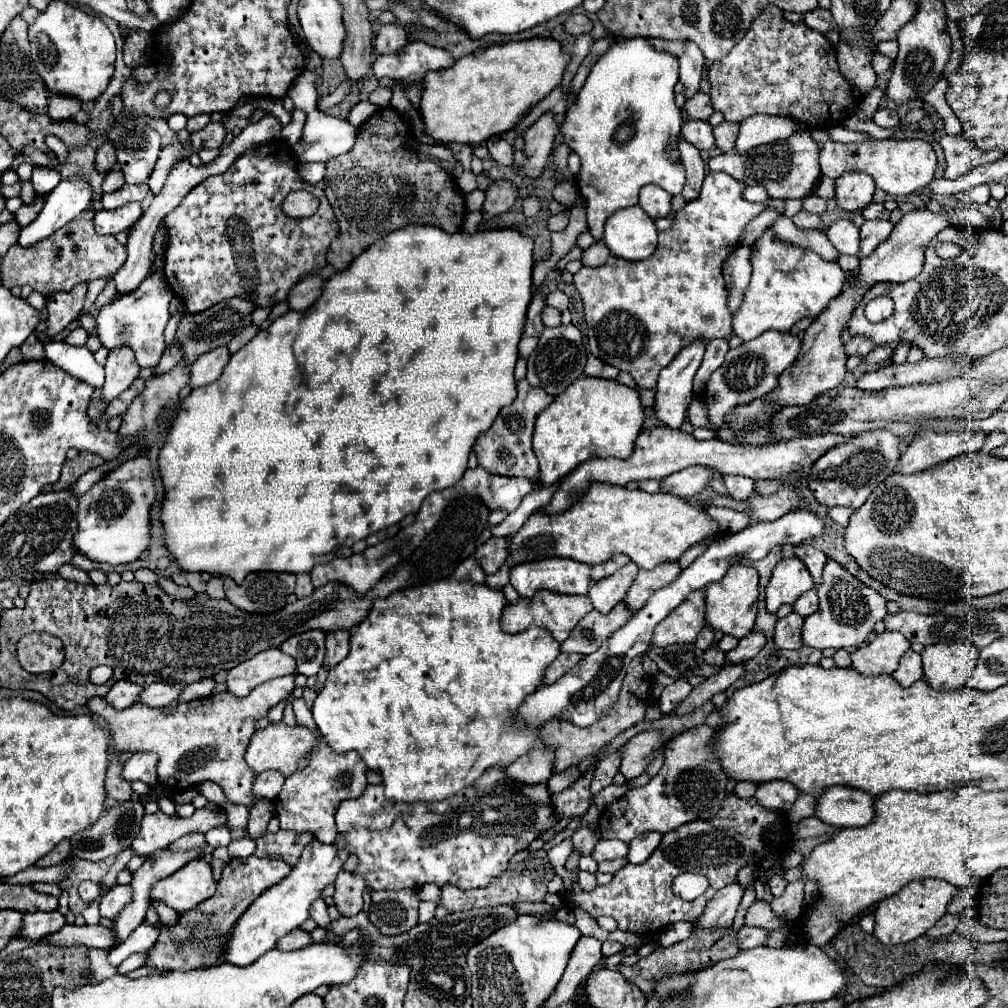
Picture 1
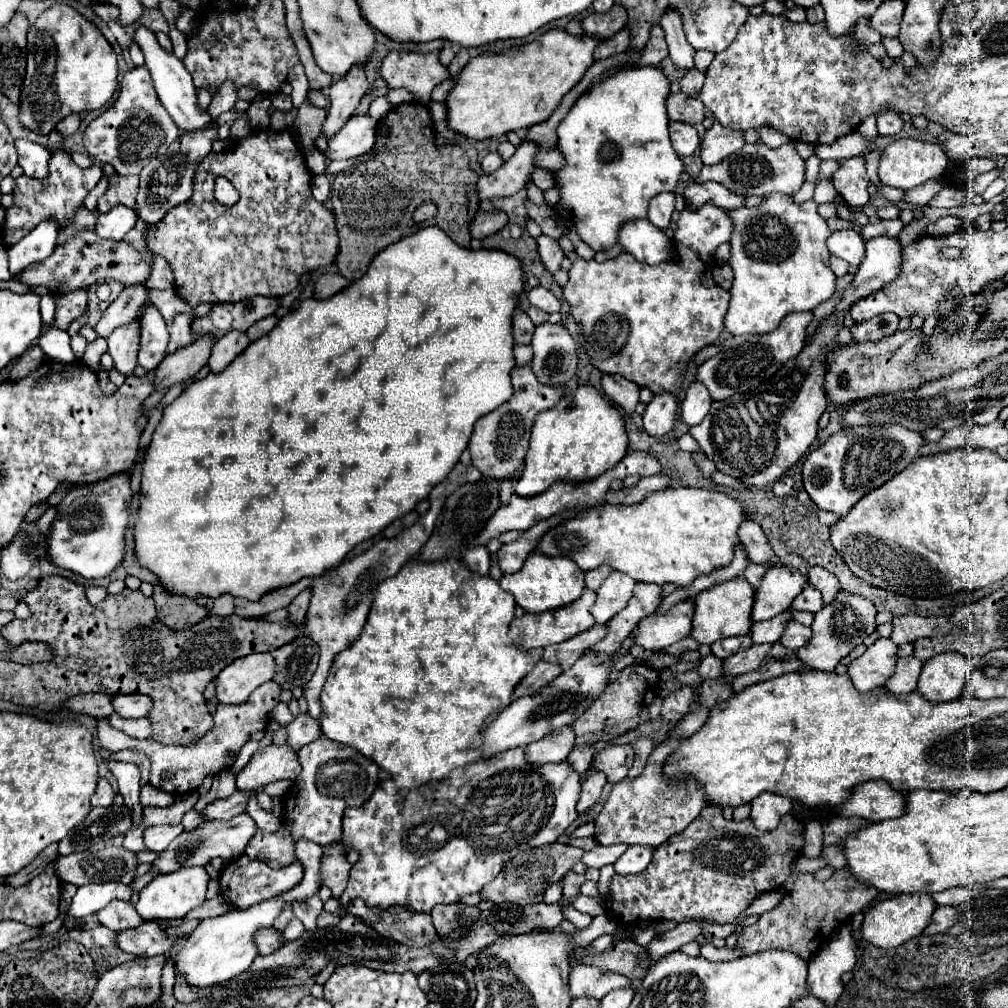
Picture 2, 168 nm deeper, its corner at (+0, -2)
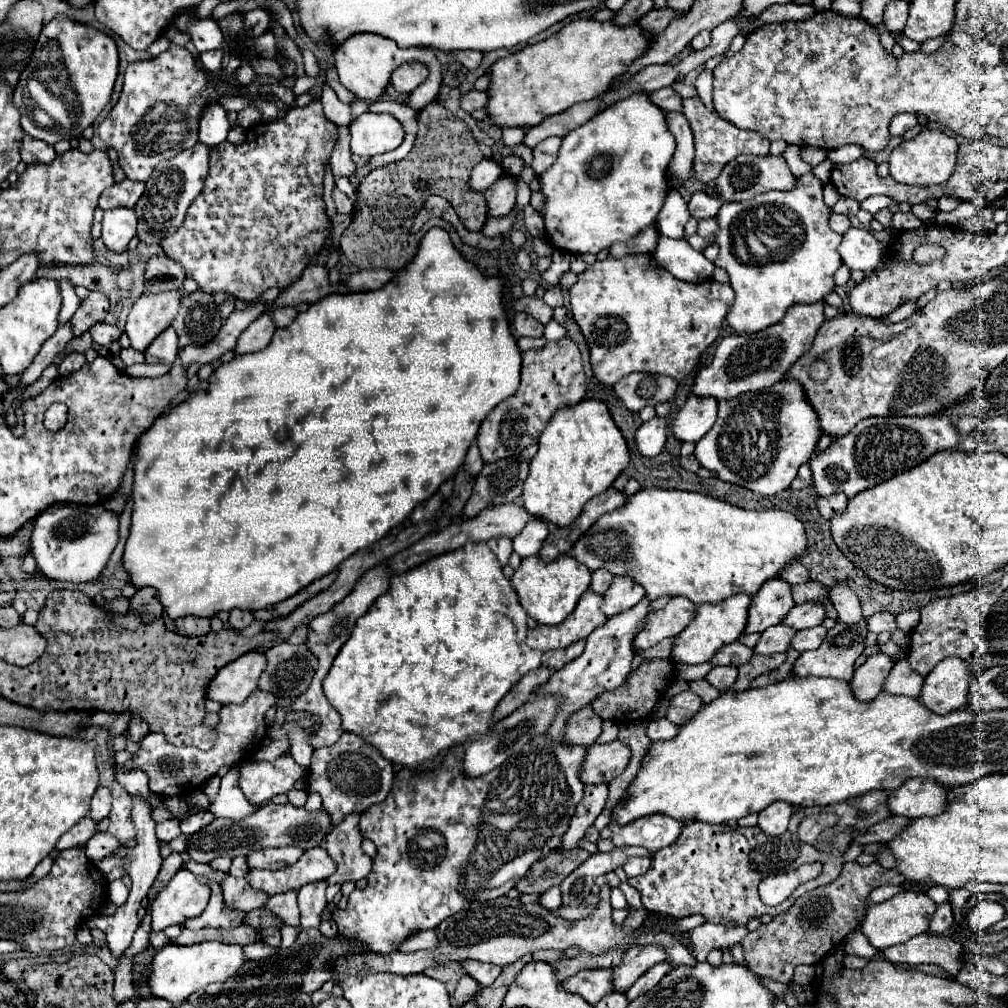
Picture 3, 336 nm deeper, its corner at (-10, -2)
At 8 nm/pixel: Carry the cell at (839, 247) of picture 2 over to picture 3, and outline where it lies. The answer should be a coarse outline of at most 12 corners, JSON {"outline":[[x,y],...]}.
{"outline":[[850,228],[838,252],[846,266],[872,274],[886,256],[864,228]]}

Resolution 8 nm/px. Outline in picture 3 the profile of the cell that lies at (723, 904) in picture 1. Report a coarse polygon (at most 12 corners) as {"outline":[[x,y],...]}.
{"outline":[[632,946],[614,968],[614,990],[628,990],[658,962],[664,946]]}

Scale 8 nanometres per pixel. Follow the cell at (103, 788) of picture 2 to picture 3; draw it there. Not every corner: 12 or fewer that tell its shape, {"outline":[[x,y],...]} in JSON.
{"outline":[[100,786],[90,806],[90,818],[102,820],[112,810],[110,788]]}

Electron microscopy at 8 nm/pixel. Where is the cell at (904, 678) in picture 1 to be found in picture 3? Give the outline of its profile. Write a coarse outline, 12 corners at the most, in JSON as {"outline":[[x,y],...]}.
{"outline":[[898,660],[884,682],[890,694],[918,698],[924,676]]}

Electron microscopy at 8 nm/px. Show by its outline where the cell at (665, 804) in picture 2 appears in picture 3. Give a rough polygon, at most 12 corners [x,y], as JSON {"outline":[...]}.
{"outline":[[666,814],[618,826],[614,846],[644,846],[650,854],[674,844],[686,822]]}

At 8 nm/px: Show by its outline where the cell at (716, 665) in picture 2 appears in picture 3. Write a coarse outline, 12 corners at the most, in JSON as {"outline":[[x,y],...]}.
{"outline":[[716,666],[708,680],[720,692],[734,684],[738,668]]}

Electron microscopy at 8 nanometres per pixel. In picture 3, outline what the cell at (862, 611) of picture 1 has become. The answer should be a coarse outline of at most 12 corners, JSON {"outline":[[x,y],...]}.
{"outline":[[836,622],[816,650],[794,662],[798,676],[852,680],[868,622]]}

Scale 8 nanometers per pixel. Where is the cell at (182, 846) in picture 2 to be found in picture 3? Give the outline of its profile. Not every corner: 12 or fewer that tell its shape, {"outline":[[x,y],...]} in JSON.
{"outline":[[266,804],[188,836],[194,862],[322,846],[324,810]]}

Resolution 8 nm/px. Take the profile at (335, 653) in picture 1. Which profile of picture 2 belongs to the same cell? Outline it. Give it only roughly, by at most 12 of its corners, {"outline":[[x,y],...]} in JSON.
{"outline":[[428,510],[314,578],[304,634],[320,662],[304,686],[320,722],[334,656],[356,640],[378,582],[396,576],[434,528]]}

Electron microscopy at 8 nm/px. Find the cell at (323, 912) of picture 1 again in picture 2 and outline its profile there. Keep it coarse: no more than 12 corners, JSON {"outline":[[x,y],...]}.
{"outline":[[318,894],[294,904],[294,916],[306,930],[316,928],[322,912]]}

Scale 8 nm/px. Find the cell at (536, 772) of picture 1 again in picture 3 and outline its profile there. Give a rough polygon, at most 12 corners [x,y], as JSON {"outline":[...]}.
{"outline":[[592,706],[574,712],[564,728],[568,746],[592,746],[602,720]]}

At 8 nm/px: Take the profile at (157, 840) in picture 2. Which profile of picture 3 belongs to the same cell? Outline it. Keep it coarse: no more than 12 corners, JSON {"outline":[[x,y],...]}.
{"outline":[[164,820],[156,826],[162,842],[178,838],[180,822]]}

